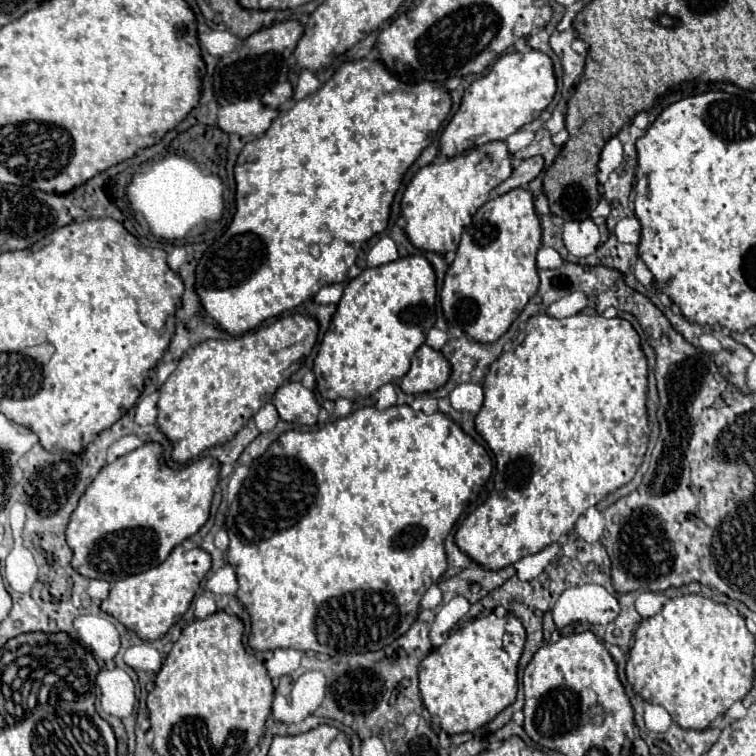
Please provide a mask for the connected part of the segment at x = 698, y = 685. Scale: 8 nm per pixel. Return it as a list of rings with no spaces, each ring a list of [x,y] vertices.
[[[687,594],[669,600],[659,614],[641,620],[627,660],[627,680],[647,702],[661,704],[681,728],[705,730],[717,716],[727,712],[733,702],[743,700],[753,688],[753,652],[755,636],[747,630],[743,616],[701,594]]]

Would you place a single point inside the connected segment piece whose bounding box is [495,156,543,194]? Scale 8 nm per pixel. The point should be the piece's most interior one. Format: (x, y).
(528, 170)

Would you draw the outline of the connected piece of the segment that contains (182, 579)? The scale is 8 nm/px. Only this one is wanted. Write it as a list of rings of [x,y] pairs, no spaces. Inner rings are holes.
[[[177,546],[163,564],[115,582],[109,596],[101,602],[101,610],[115,616],[129,630],[137,632],[139,638],[147,642],[159,640],[189,610],[195,592],[199,590],[199,584],[209,570],[211,556],[203,548],[193,546],[187,550],[185,546]]]

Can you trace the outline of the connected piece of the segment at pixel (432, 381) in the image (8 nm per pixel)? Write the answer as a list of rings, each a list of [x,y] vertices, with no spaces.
[[[423,344],[413,356],[411,370],[403,376],[401,388],[405,394],[425,394],[445,386],[447,380],[449,360],[445,360],[439,350],[433,350],[431,346]]]

